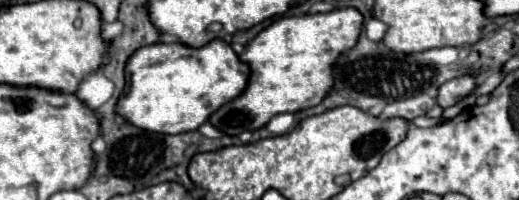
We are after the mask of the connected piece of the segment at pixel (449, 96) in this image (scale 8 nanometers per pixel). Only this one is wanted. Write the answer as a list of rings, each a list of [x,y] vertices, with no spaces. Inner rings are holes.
[[[460,76],[460,78],[454,78],[454,80],[448,80],[444,82],[440,88],[438,88],[438,94],[436,94],[436,102],[438,106],[442,108],[450,108],[454,106],[458,100],[462,100],[464,96],[468,96],[472,92],[474,84],[472,84],[472,78],[470,76]]]

